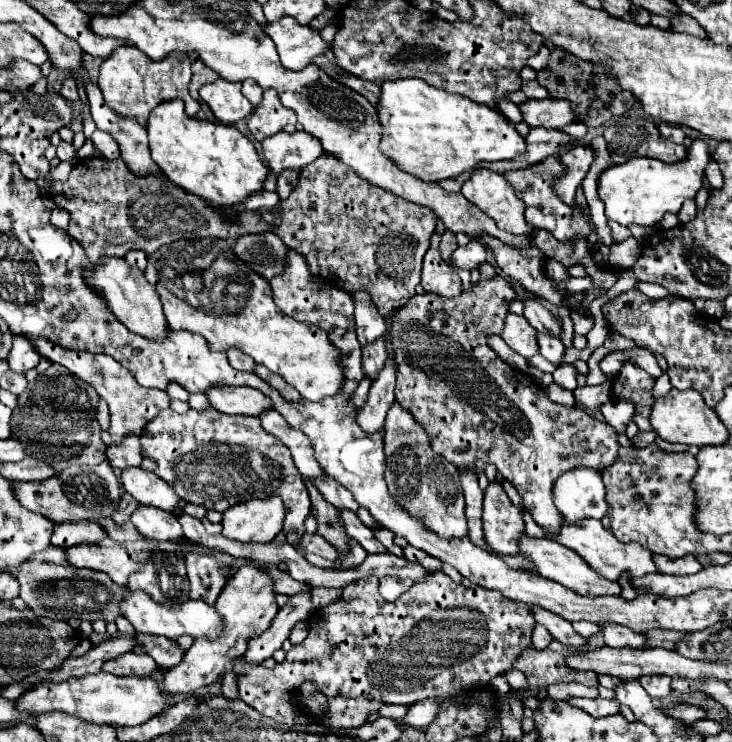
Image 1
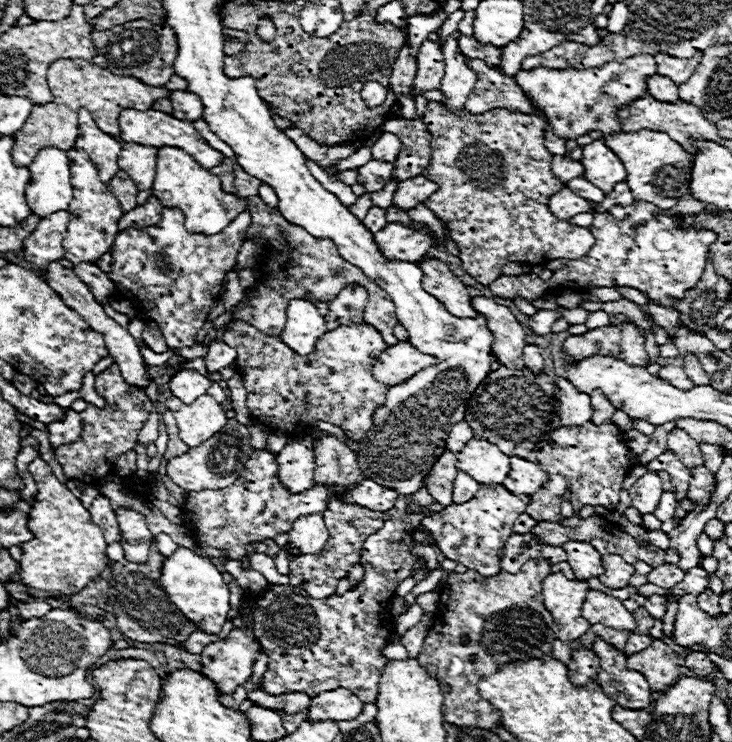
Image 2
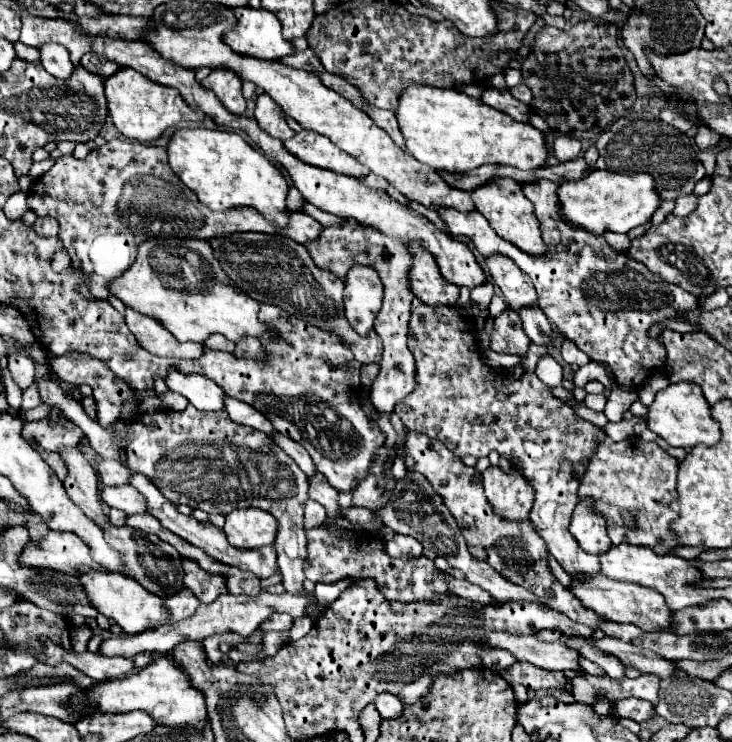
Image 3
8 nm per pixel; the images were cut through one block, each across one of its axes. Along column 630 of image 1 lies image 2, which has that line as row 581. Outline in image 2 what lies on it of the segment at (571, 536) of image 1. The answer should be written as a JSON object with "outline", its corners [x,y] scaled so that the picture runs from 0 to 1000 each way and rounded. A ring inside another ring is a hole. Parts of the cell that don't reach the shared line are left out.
{"outline":[[[768,771],[751,774],[743,782],[740,787],[743,817],[749,819],[749,825],[754,825],[760,836],[765,863],[779,865],[806,849],[806,838],[795,833],[795,814],[803,795],[806,795],[803,784],[776,782]]]}

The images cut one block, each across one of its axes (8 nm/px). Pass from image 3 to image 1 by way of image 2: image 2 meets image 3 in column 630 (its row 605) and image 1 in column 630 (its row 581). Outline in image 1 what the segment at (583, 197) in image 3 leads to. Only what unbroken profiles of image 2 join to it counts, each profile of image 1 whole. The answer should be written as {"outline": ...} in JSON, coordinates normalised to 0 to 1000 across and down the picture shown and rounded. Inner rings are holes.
{"outline":[[[945,189],[937,216],[926,221],[910,221],[893,213],[866,213],[847,224],[836,224],[820,237],[817,264],[828,278],[828,291],[844,302],[874,302],[896,305],[904,291],[918,286],[926,288],[934,270],[948,270],[954,256],[962,251],[964,224],[973,218],[973,205],[962,189]]]}

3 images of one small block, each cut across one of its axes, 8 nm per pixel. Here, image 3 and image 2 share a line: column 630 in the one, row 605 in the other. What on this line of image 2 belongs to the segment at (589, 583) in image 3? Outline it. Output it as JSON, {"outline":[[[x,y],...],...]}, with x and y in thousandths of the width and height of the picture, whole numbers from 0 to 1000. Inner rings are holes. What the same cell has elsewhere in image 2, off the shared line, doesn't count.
{"outline":[[[817,795],[803,798],[803,803],[798,809],[795,830],[806,841],[825,841],[831,846],[858,849],[858,852],[869,849],[869,836],[852,819],[852,814],[831,801],[825,801],[825,798],[817,798]]]}

